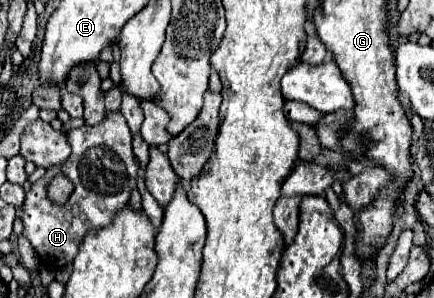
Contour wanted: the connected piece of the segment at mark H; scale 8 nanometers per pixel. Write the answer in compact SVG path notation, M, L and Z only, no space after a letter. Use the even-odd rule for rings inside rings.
M107 112L105 120L93 128L83 124L81 128L67 132L67 140L71 140L69 160L57 168L47 168L47 174L33 184L31 192L25 196L25 212L21 216L25 222L23 236L33 244L41 262L51 268L71 264L83 238L91 230L105 228L113 222L117 212L129 204L129 196L137 188L137 174L141 168L133 154L133 138L121 112ZM57 174L67 176L75 186L65 204L53 204L47 196L47 186Z

